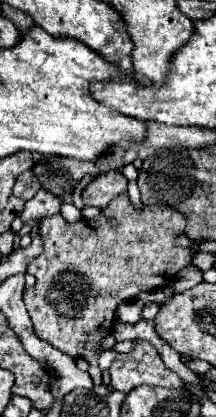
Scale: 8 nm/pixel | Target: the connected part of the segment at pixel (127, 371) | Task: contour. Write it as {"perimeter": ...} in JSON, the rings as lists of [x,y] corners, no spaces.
{"perimeter":[[[135,340],[133,350],[127,354],[119,354],[119,358],[109,366],[111,386],[119,392],[131,392],[141,384],[163,386],[163,388],[185,388],[185,380],[181,380],[175,372],[171,372],[159,352],[145,340]]]}

